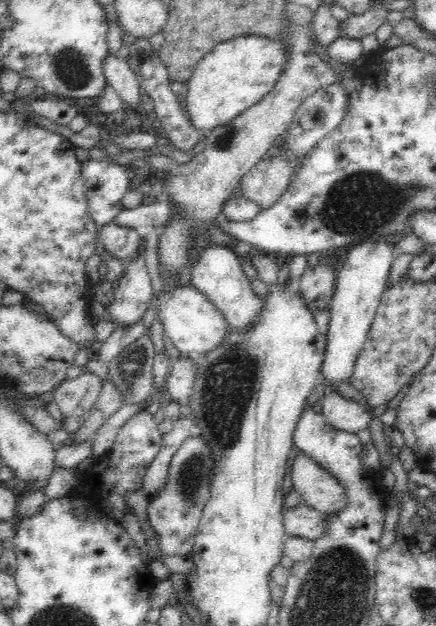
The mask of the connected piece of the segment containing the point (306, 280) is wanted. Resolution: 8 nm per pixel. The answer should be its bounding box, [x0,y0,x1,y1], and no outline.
[298,264,335,334]

